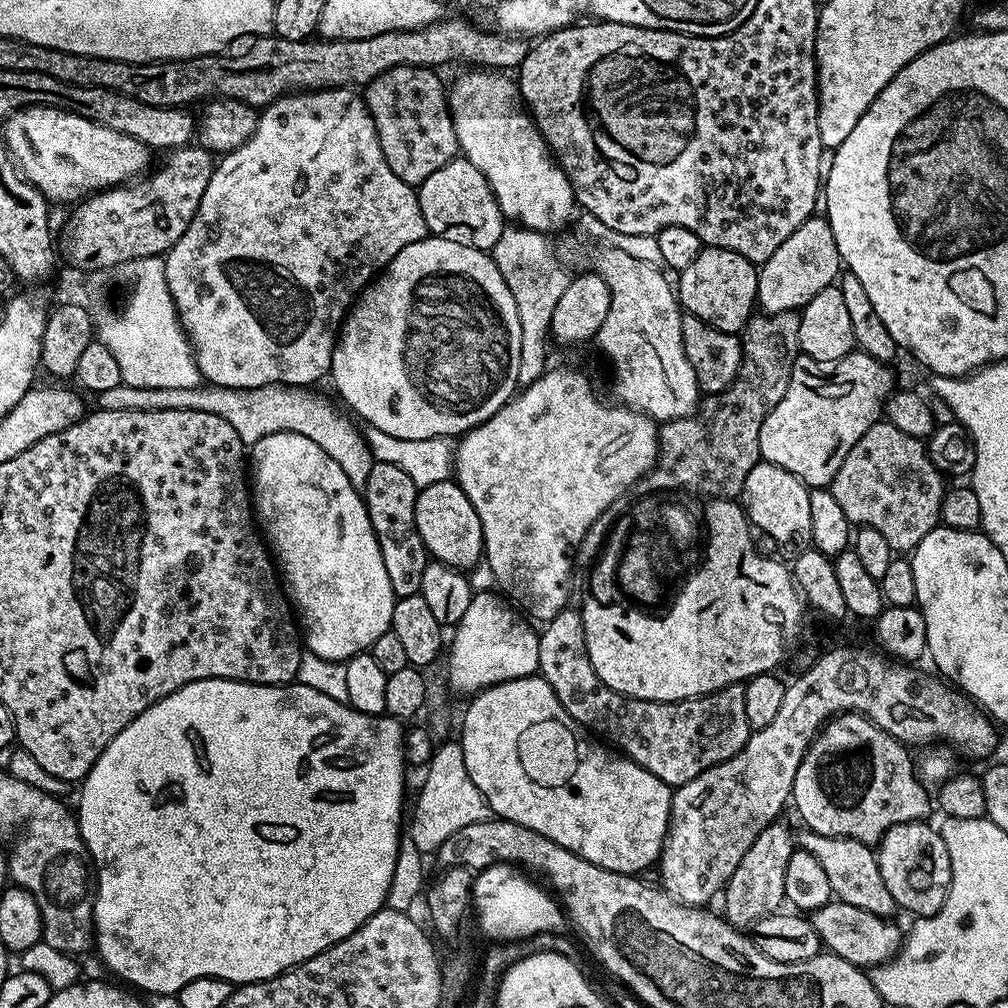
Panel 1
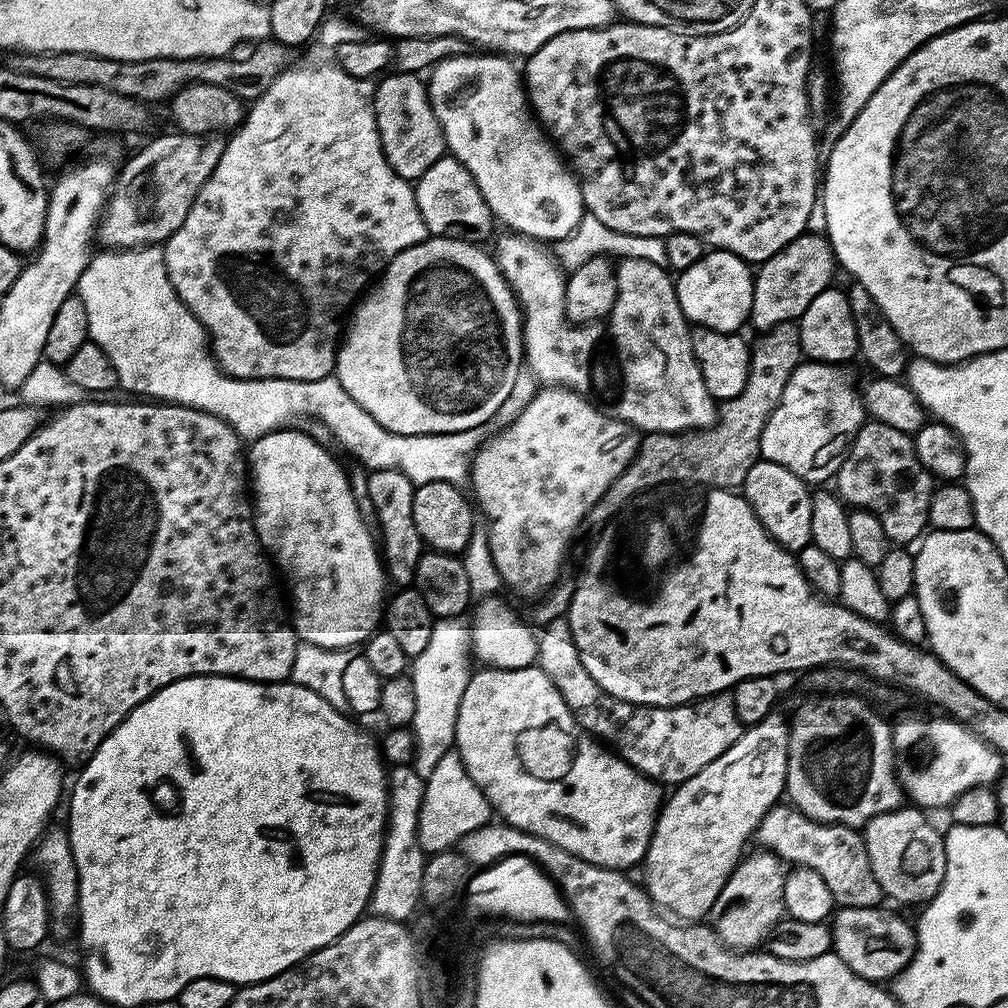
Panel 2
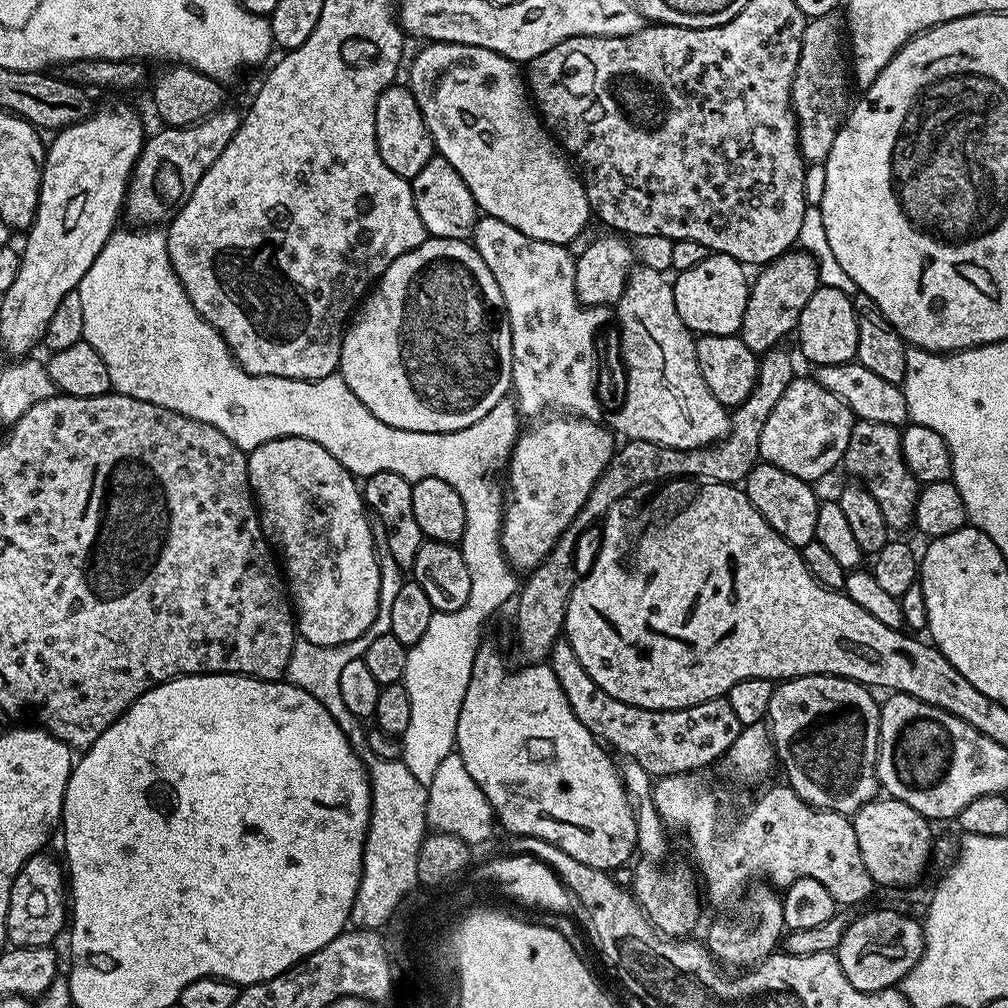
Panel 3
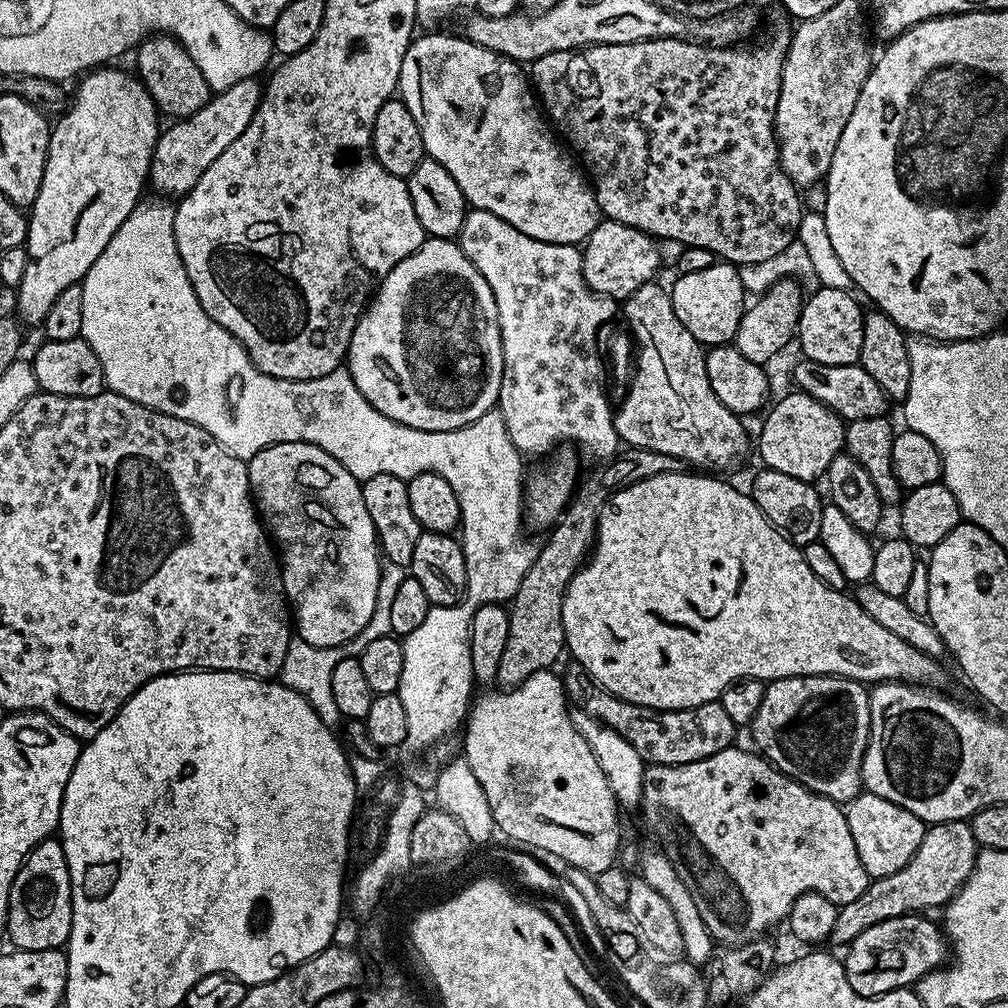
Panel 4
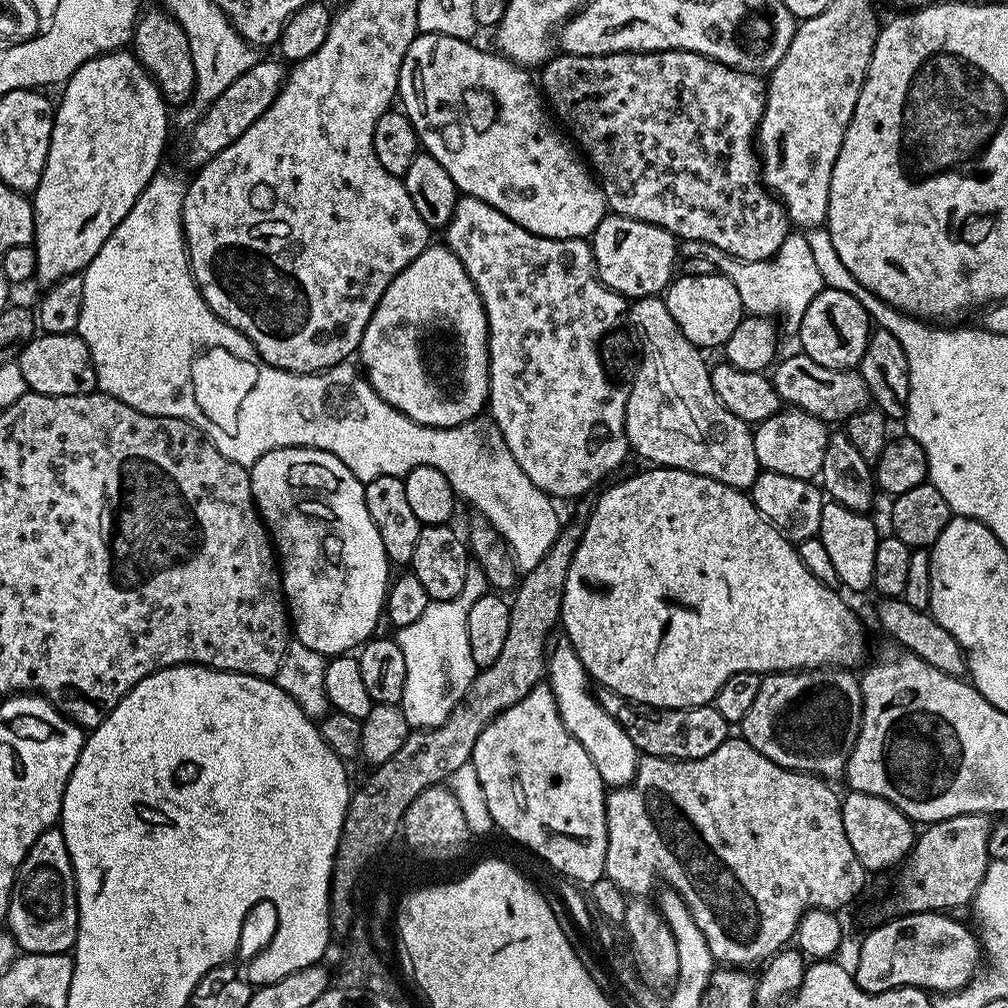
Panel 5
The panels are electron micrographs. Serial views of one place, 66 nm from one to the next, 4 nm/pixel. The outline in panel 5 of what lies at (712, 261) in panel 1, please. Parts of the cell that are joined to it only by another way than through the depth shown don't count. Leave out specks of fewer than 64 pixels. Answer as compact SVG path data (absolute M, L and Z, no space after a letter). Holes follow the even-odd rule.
M718 271L701 276L677 275L668 285L662 299L682 334L686 334L686 338L690 338L690 342L701 350L719 349L723 346L730 334L738 330L746 315L741 295L734 282Z

